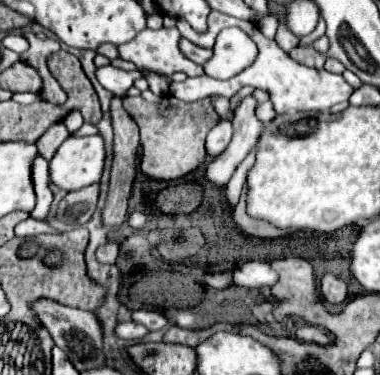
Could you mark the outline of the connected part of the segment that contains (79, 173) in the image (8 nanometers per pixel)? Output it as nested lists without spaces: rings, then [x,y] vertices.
[[[101,135],[67,137],[49,163],[51,181],[65,191],[97,183],[103,175],[105,143]]]

